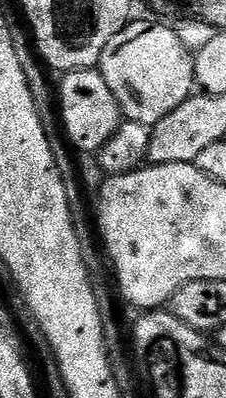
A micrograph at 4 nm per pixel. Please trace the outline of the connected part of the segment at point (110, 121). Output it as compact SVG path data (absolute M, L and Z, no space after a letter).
M83 67L79 71L69 71L57 83L57 110L61 120L64 136L76 152L91 151L97 153L109 137L118 129L121 112L113 89L105 81L98 69Z

